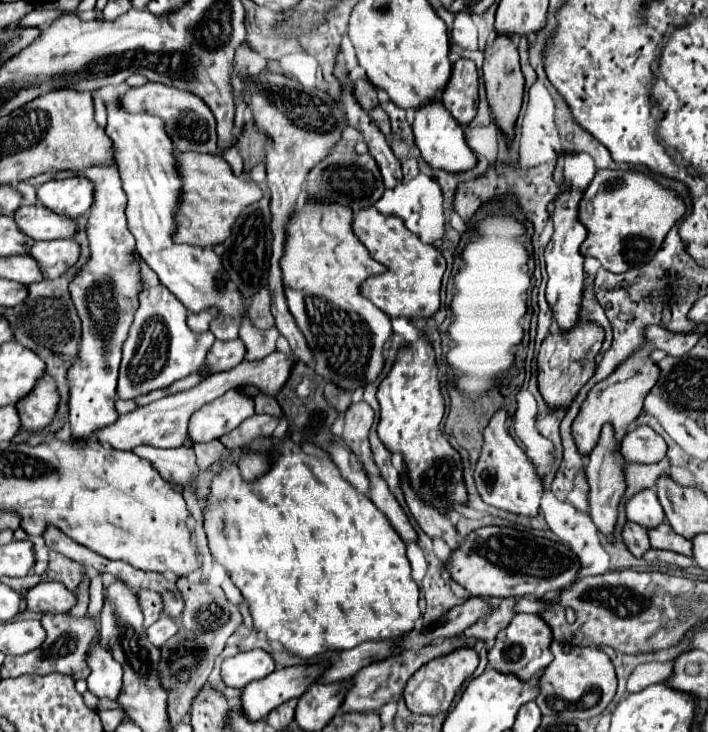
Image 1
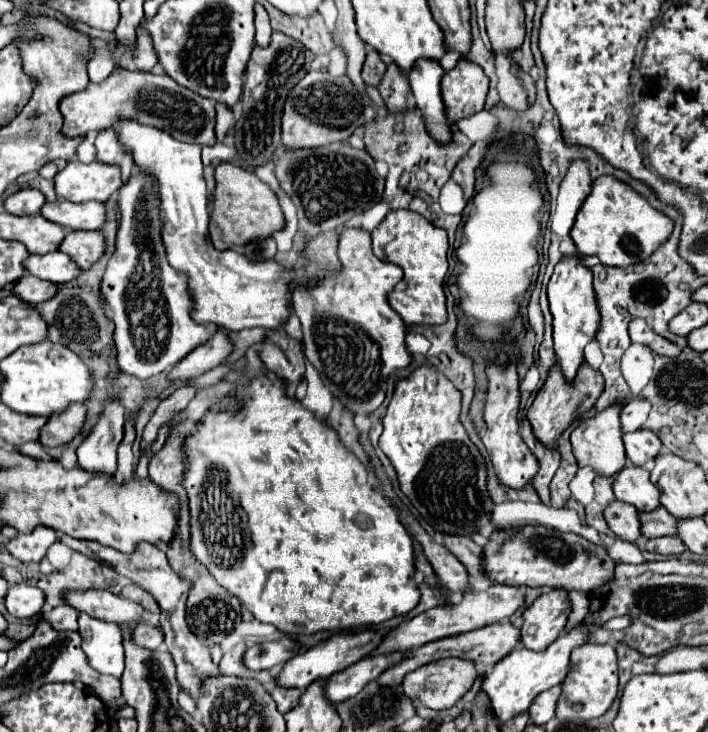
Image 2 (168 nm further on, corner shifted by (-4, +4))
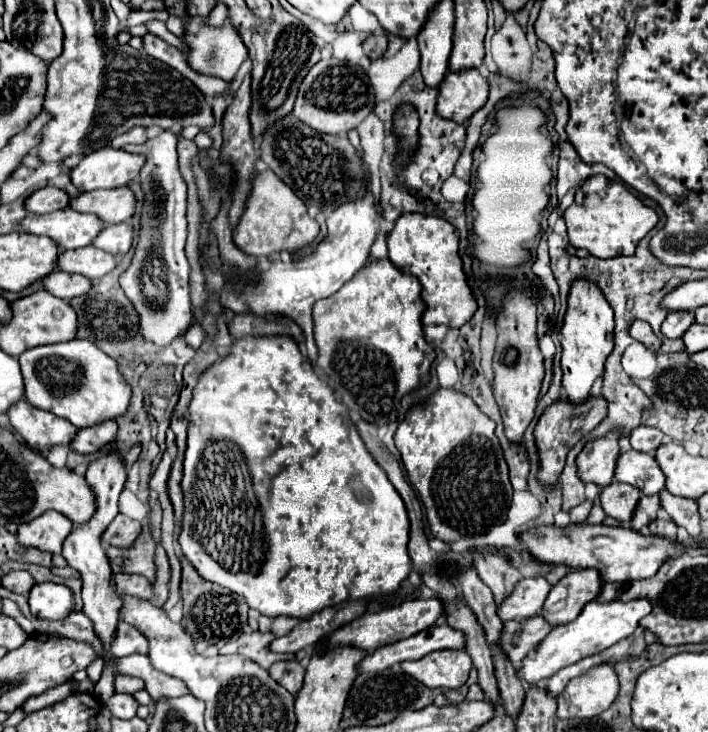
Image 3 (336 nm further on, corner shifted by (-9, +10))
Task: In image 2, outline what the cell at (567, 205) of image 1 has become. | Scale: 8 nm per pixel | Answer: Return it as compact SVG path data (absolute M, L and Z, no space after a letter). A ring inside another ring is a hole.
M575 256L563 258L555 266L555 272L547 286L547 294L549 294L551 314L553 314L553 340L555 340L553 348L555 348L555 356L559 358L557 364L563 376L567 378L567 382L573 382L579 366L585 362L583 350L591 340L595 340L597 330L601 326L599 324L601 314L599 314L599 306L597 306L597 298L593 290L593 272L585 268Z

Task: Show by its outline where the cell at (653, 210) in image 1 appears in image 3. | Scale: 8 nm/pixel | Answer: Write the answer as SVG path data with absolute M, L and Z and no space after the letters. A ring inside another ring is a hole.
M606 176L588 178L570 208L564 212L568 226L568 240L574 248L586 248L596 258L612 256L632 256L638 242L658 224L658 214L634 196L622 182L610 180Z

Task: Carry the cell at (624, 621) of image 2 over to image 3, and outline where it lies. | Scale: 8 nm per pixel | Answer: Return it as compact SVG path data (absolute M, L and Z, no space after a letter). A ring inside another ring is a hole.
M632 600L632 602L608 602L608 604L594 604L588 602L580 616L564 626L552 628L552 632L536 646L536 652L526 656L522 660L522 666L518 670L518 676L526 684L538 684L540 680L546 680L554 676L560 668L570 666L586 656L600 654L602 650L610 648L612 644L618 644L620 640L628 638L636 628L640 618L644 618L650 612L650 602L648 600Z

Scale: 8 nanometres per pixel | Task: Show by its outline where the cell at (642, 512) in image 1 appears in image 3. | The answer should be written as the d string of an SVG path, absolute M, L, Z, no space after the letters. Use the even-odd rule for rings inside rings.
M634 450L622 452L616 462L614 478L638 488L644 496L654 496L664 490L664 476L652 454L642 454Z

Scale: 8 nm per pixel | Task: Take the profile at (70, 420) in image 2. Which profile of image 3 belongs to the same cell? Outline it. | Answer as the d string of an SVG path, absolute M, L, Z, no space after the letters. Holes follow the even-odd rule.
M104 420L94 426L78 428L72 442L70 442L70 448L80 454L92 454L98 448L108 448L114 442L116 428L118 426L114 420Z

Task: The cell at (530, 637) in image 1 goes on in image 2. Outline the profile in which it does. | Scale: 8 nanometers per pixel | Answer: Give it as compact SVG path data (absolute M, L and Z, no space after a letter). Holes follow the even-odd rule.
M549 590L541 594L525 612L521 626L521 644L531 650L545 650L561 630L565 630L569 618L569 592L567 590Z

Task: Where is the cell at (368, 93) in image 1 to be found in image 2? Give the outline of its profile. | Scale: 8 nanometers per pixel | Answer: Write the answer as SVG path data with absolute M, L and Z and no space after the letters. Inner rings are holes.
M369 50L367 52L367 58L365 58L365 64L363 64L363 70L361 70L361 78L371 84L371 86L379 86L383 74L385 74L385 62L379 58L379 54L375 50Z

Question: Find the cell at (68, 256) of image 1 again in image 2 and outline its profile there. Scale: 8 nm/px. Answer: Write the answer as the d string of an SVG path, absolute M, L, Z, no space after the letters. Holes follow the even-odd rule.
M69 232L59 250L87 270L105 254L105 236L101 232Z

